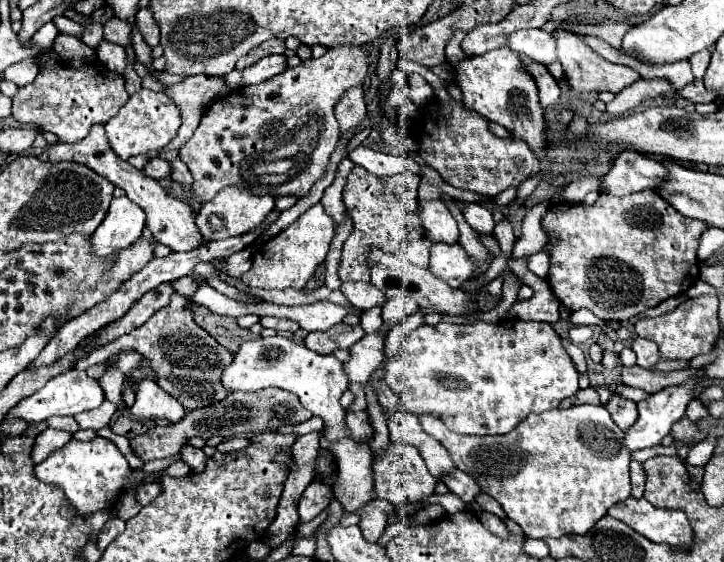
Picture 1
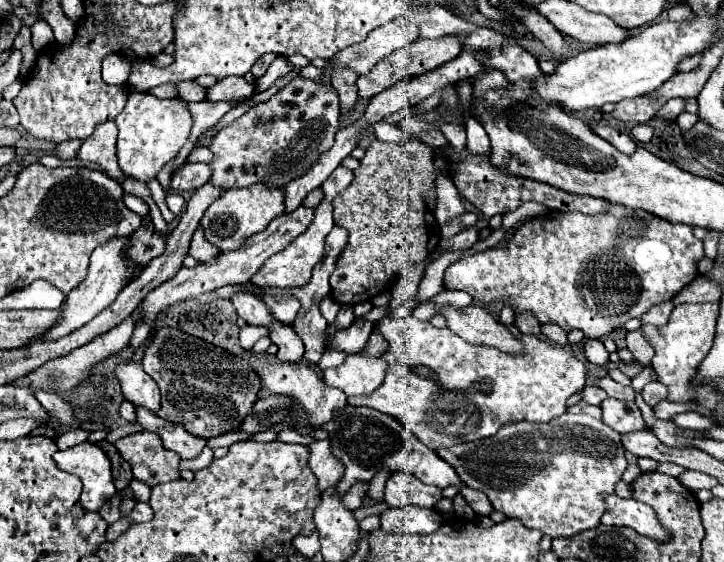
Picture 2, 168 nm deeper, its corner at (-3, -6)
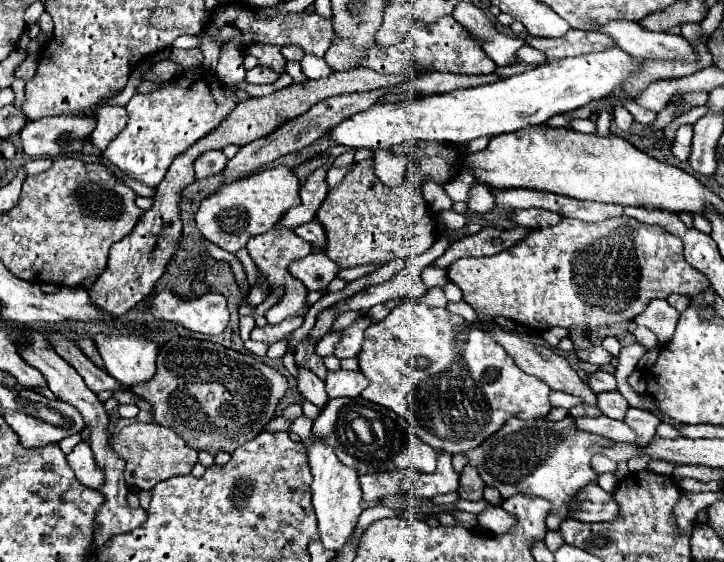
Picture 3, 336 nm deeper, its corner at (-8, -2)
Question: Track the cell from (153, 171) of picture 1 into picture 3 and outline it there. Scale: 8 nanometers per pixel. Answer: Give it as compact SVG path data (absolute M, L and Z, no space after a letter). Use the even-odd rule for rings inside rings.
M209 150L209 152L203 152L197 160L195 160L195 176L197 180L201 178L207 178L207 176L213 176L217 172L221 172L227 164L227 158L221 150Z

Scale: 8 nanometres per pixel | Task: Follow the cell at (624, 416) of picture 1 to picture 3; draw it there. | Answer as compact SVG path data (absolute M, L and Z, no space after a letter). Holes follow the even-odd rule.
M617 390L601 392L601 394L597 394L597 398L599 398L599 408L605 416L609 416L613 420L623 420L625 418L625 412L627 412L629 404Z

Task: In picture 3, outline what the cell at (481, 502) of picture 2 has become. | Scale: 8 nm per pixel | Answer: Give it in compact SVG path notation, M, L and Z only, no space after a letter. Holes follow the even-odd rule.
M465 466L461 472L461 478L459 478L459 490L457 490L459 496L463 500L481 500L483 488L485 488L485 482L481 480L477 468Z

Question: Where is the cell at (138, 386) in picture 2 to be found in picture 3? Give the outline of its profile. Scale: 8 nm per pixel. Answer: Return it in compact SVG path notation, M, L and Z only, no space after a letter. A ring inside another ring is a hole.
M97 334L95 346L105 360L109 374L119 382L131 386L155 376L155 360L159 352L155 342L137 336Z

